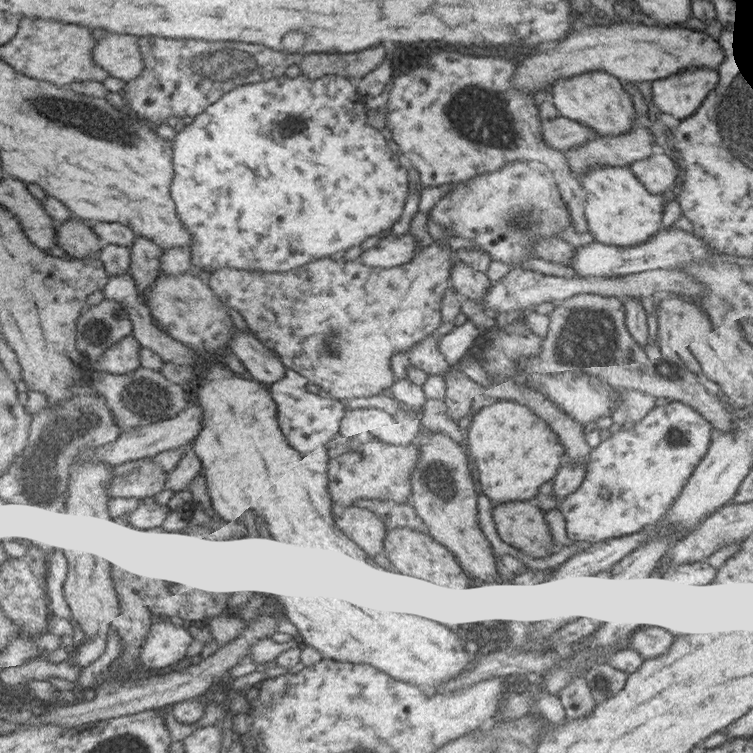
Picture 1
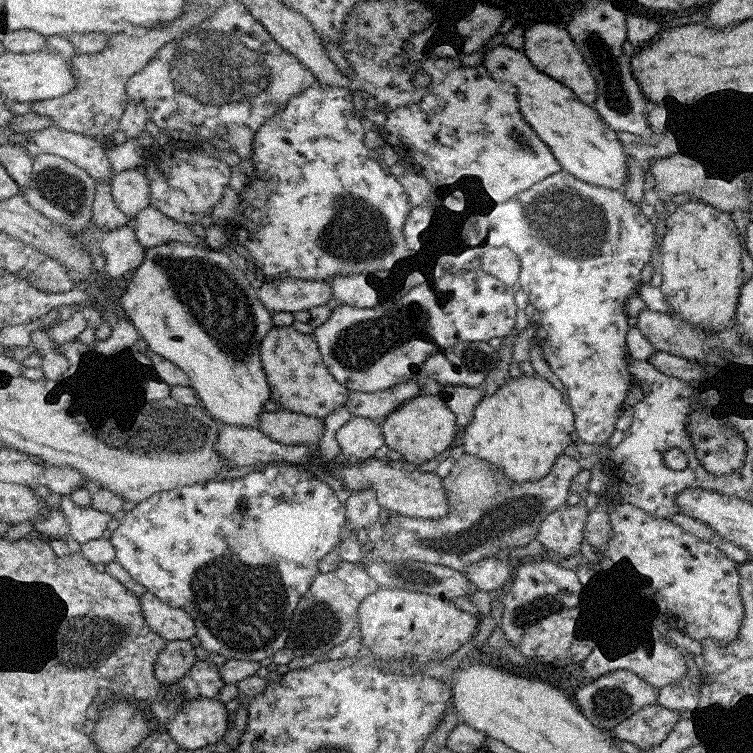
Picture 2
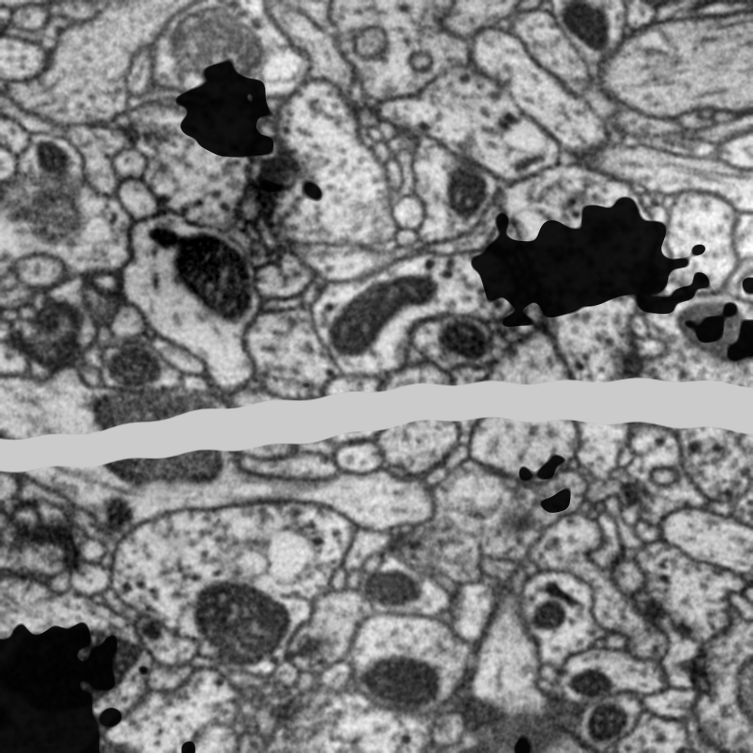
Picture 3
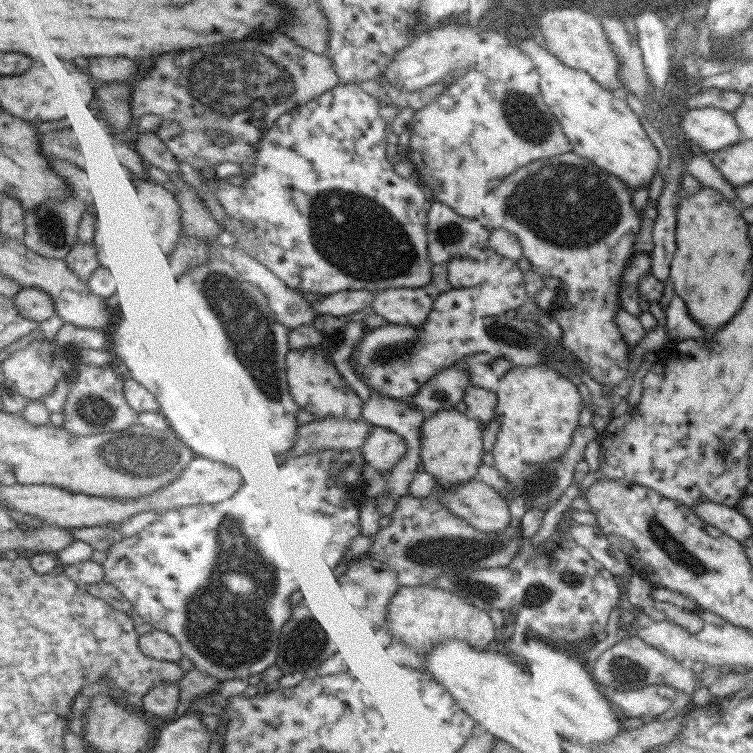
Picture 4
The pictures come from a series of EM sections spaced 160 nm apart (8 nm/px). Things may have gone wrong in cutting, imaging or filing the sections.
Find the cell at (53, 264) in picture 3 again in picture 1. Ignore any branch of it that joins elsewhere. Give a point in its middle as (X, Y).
(77, 237)

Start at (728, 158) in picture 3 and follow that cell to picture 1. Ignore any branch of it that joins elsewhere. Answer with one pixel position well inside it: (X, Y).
(620, 151)

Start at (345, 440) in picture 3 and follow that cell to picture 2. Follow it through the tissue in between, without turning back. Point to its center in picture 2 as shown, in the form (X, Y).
(377, 407)

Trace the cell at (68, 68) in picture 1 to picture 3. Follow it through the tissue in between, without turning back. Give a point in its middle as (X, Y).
(9, 59)

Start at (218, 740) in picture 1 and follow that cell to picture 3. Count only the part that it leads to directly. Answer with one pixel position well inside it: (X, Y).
(215, 744)

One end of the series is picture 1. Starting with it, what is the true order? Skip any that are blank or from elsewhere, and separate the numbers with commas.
1, 4, 2, 3

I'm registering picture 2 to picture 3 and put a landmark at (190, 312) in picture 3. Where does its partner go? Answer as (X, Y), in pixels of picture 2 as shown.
(191, 328)

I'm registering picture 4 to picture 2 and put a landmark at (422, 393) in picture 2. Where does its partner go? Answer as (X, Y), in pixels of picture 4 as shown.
(448, 400)

